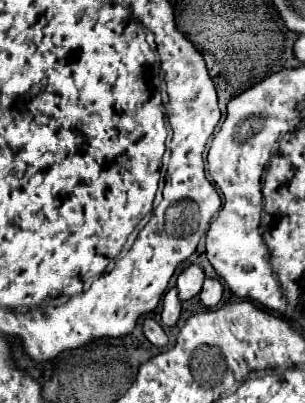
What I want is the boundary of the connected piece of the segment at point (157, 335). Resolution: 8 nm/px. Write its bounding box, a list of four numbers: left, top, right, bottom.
[144,319,168,347]

